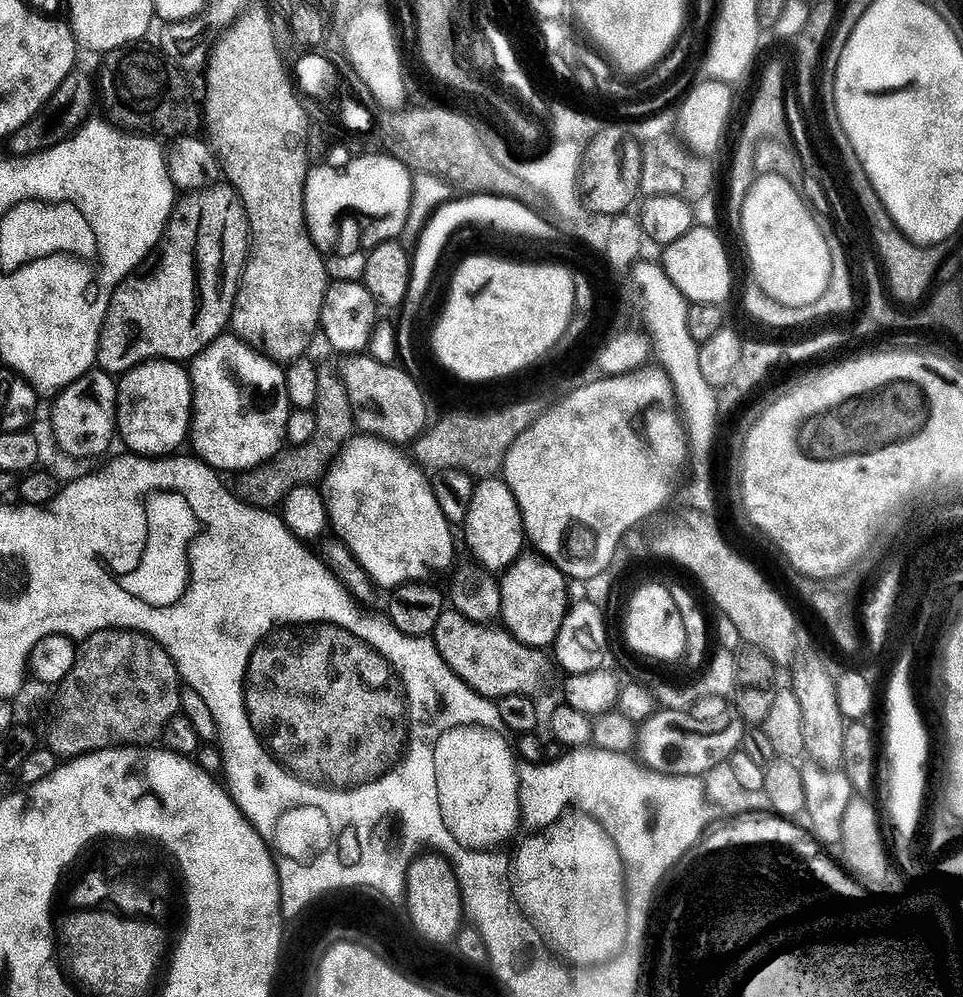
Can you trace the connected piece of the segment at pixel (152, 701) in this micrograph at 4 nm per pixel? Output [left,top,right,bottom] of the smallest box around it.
[48,628,182,762]

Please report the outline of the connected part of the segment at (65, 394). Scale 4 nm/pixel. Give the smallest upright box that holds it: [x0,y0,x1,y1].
[54,370,118,462]

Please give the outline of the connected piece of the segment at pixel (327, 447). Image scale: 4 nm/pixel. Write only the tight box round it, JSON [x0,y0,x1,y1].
[234,367,356,511]

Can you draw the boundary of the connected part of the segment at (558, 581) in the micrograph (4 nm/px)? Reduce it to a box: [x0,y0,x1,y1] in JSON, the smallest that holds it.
[500,555,570,650]

